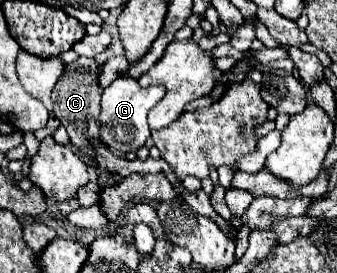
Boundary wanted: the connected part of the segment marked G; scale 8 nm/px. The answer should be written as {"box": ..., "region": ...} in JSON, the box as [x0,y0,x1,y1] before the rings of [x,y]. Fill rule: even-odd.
{"box":[101,79,165,153],"region":[[[115,79],[101,99],[101,141],[115,153],[137,151],[145,145],[151,129],[147,125],[147,113],[163,99],[165,87],[141,87],[135,79]]]}

